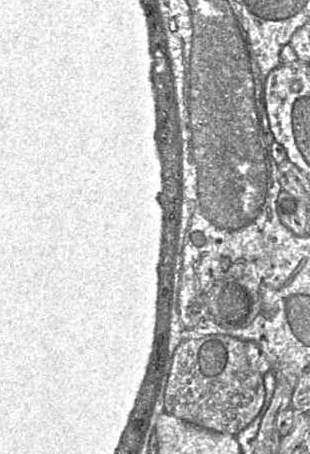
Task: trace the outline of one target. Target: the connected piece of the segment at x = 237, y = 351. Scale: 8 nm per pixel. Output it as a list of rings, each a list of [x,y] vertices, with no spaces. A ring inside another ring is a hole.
[[[210,335],[203,338],[183,341],[176,349],[173,365],[165,395],[165,413],[173,415],[189,424],[203,429],[236,436],[244,430],[260,413],[265,400],[264,376],[253,371],[249,365],[246,353],[246,342],[227,335]]]

